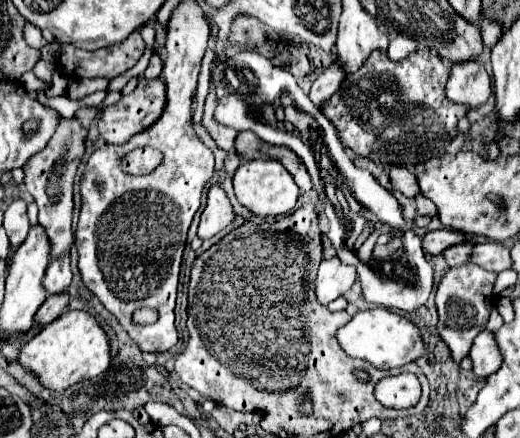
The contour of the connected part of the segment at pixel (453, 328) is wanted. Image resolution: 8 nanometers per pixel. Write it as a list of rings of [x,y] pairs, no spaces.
[[[475,264],[451,268],[441,278],[441,284],[435,294],[435,302],[437,302],[437,310],[439,310],[437,332],[447,342],[451,356],[457,364],[461,362],[461,358],[465,358],[469,354],[473,338],[483,330],[483,326],[489,320],[489,312],[495,306],[495,296],[493,296],[495,278],[497,278],[497,274],[491,274],[489,270],[483,270]]]

